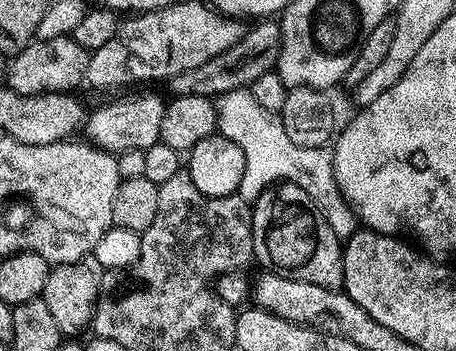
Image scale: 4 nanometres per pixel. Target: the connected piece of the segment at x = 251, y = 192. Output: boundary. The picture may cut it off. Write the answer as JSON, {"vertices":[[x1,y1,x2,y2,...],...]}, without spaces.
{"vertices":[[250,89,230,91,218,95,219,111,218,133,225,135,241,152,245,152,245,176,241,176,238,193,246,202,254,203,257,196,268,188,284,182,297,184,313,200,313,204,325,216,329,228,339,239,346,240,355,233,357,219,355,211,345,200,341,188,337,184,337,176,331,159,332,151,327,146,305,148,301,144,293,144,285,133,285,124,279,114,269,112,269,108,261,108,257,100,253,100]]}

